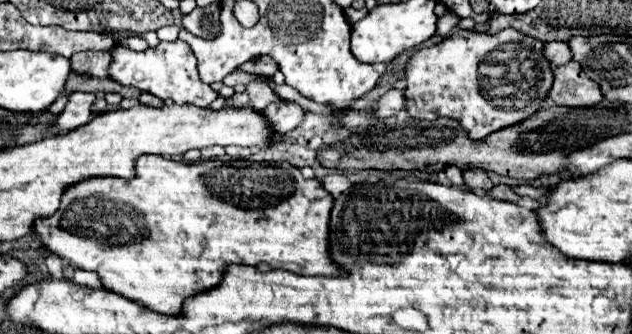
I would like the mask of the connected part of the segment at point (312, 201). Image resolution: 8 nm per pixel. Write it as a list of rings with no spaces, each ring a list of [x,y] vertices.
[[[143,155],[135,161],[135,177],[129,181],[121,181],[121,177],[89,177],[89,179],[79,181],[77,185],[69,185],[69,189],[63,191],[59,209],[51,217],[37,219],[33,225],[33,231],[35,231],[35,237],[41,241],[41,245],[47,251],[53,251],[55,255],[69,261],[77,269],[97,273],[105,289],[115,291],[123,297],[129,297],[131,301],[137,301],[157,313],[179,313],[185,297],[207,291],[221,281],[225,263],[257,265],[259,261],[267,261],[275,269],[285,269],[285,271],[291,271],[297,275],[333,275],[333,273],[337,273],[337,269],[333,269],[333,261],[329,261],[329,253],[325,253],[325,245],[329,243],[327,233],[329,233],[329,209],[331,207],[333,207],[333,197],[321,187],[321,183],[317,179],[303,179],[299,169],[285,161],[277,163],[277,165],[235,167],[235,165],[217,161],[217,159],[199,161],[199,163],[179,163],[179,161],[157,157],[157,155]]]

